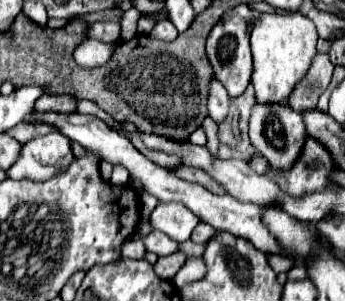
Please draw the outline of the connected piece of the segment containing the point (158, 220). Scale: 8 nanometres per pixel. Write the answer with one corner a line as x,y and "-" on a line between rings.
159,202
159,206
151,214
151,226
167,234
175,242
189,240
197,224
199,224
199,218
179,202

